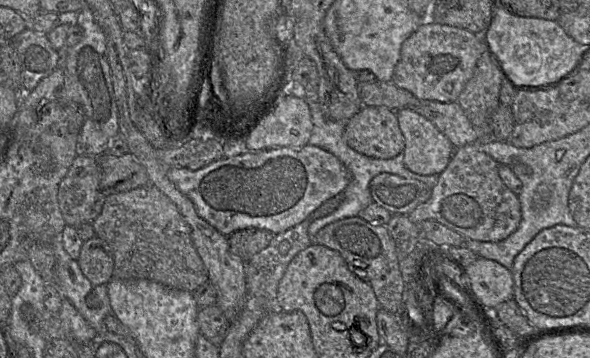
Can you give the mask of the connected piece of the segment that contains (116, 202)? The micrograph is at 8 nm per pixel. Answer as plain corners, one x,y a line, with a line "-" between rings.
152,184
106,196
101,213
93,221
93,227
96,236
104,240
113,252
113,278
149,279
190,292
209,281
208,271
193,244
190,226
174,202

